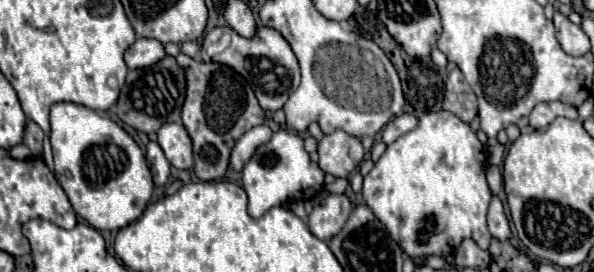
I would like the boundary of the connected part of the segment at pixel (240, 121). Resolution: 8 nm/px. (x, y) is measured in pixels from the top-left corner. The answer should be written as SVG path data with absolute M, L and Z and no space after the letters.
M185 54L177 56L177 64L185 70L187 94L181 110L183 126L187 128L193 142L193 172L199 180L221 180L229 166L229 154L235 142L253 126L263 124L265 112L257 104L251 84L233 72L227 64L193 60Z

